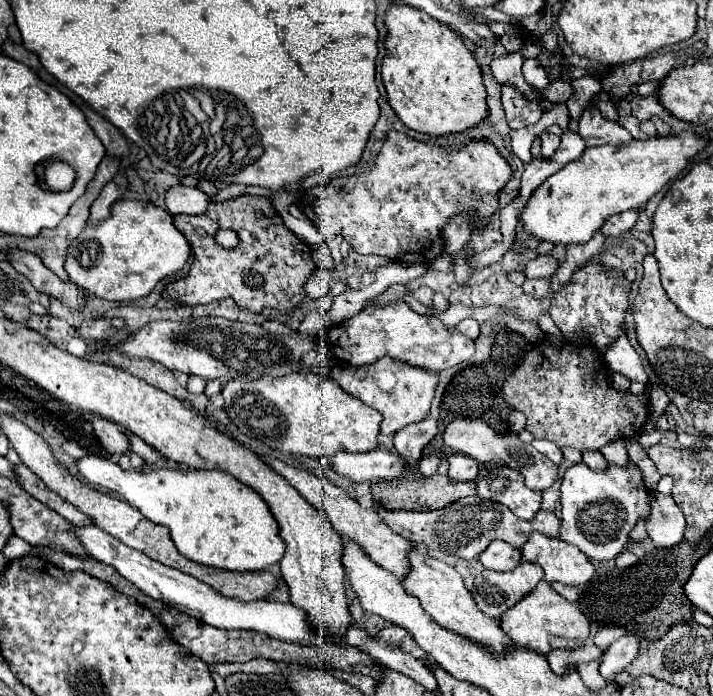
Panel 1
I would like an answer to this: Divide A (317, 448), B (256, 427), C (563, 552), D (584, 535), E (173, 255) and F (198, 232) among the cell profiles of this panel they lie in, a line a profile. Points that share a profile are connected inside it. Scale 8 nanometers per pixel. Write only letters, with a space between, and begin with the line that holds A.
A B
C
D
E
F

